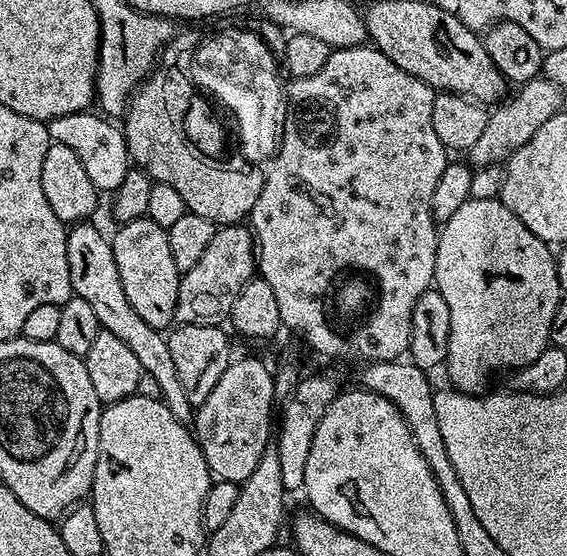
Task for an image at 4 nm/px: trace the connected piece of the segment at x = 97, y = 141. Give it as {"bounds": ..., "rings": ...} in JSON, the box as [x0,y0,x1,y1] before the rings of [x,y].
{"bounds":[49,109,132,193],"rings":[[[87,109],[49,120],[50,137],[53,142],[72,149],[72,153],[80,157],[80,165],[84,165],[88,181],[92,181],[92,185],[99,193],[112,193],[120,189],[124,177],[128,177],[128,173],[132,170],[132,160],[123,128],[119,124],[118,127],[114,124],[117,122],[98,113],[93,115],[92,112],[93,110]]]}

